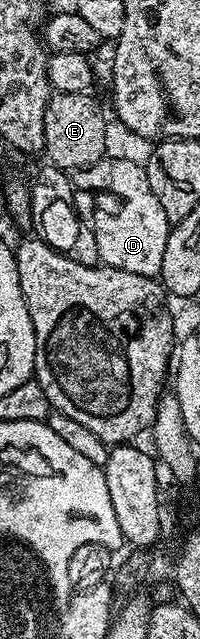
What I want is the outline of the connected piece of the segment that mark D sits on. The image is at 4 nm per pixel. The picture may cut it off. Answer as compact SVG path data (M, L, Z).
M105 156L92 167L79 169L72 182L79 193L103 192L115 200L114 212L104 213L102 220L92 224L99 261L107 268L128 270L128 274L157 277L162 271L164 242L168 242L172 221L152 193L145 167L130 158Z

